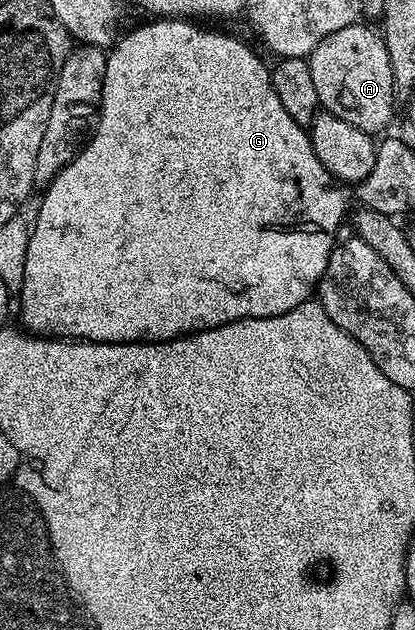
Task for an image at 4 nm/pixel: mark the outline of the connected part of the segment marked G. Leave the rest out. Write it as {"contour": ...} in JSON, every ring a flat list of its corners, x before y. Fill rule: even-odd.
{"contour":[[152,18,149,21,149,24,140,24,137,28,130,29,124,37,120,36,111,45,110,51,107,53,106,78,100,103,100,122,88,145,52,179,47,188,43,189,41,196,44,197,40,200,40,208,35,209,36,221,32,223,30,242,26,246,26,278,22,282,22,290,18,293,20,320,28,327,25,329,29,333,49,338,63,338,68,342,90,344,158,344,160,340,176,340,180,336,193,336,195,332,205,332,235,320,270,318,278,314,286,314,313,299,322,274,326,270,326,262,330,262,330,254,337,245,335,232,340,224,345,223,346,217,349,215,348,196,344,193,345,185,333,178,322,166,322,162,318,162,312,145,307,143,306,128,297,124,289,114,286,114,281,99,275,93,269,65,264,65,263,58,246,41,239,40,238,37,231,36,228,32,215,32,212,28,199,28,196,25,199,23,188,18]]}

